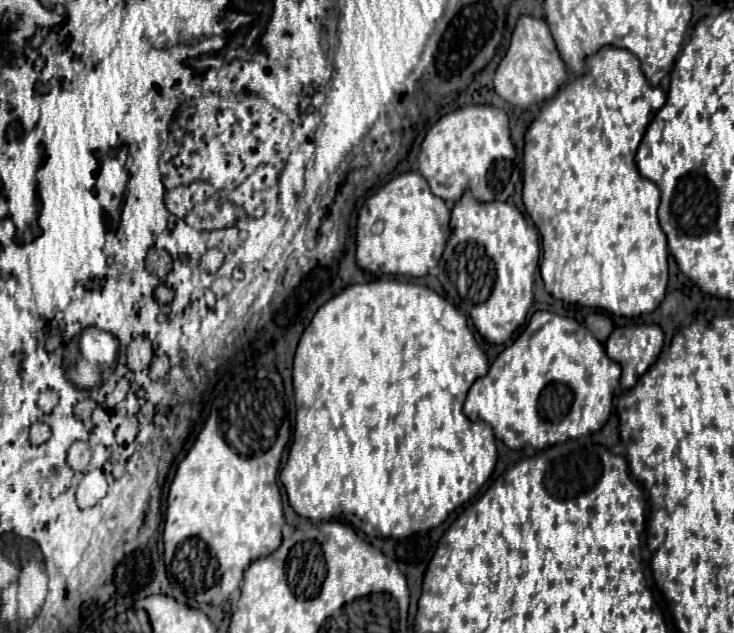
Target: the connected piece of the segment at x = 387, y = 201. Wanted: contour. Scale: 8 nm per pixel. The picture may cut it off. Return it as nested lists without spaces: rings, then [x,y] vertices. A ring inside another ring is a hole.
[[[416,171],[402,173],[380,187],[362,205],[356,223],[356,261],[364,271],[376,275],[386,273],[422,277],[438,265],[438,259],[450,235],[448,221],[450,207],[430,191],[428,181]],[[374,221],[384,223],[384,231],[380,235],[374,235],[370,231],[370,225],[374,225]]]

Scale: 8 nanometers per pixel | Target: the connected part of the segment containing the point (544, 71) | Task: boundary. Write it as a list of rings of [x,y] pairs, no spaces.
[[[520,15],[510,39],[510,47],[502,57],[496,73],[494,73],[494,89],[508,103],[528,109],[528,105],[544,103],[550,99],[560,85],[568,79],[564,61],[554,45],[550,29],[544,19],[536,19],[530,15]]]

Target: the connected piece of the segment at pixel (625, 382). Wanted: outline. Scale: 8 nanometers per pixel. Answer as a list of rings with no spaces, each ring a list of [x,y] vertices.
[[[622,325],[612,329],[604,347],[608,357],[622,367],[620,387],[630,389],[658,359],[658,353],[664,347],[664,333],[658,325]]]

